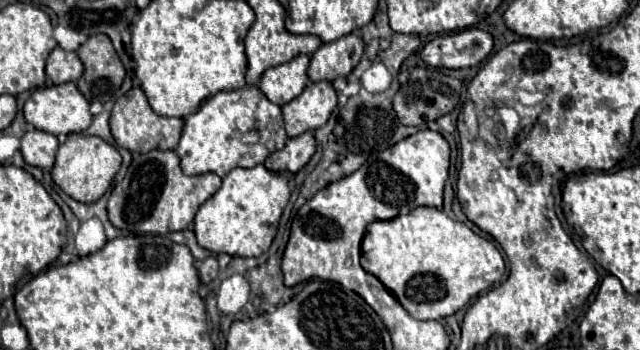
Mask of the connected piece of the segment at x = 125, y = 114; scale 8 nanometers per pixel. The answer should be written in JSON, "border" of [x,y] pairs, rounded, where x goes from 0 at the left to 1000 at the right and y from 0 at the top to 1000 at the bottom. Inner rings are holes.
{"border":[[[211,249],[180,289],[173,340],[170,340],[170,363],[180,391],[180,409],[205,437],[233,437],[245,420],[252,431],[273,431],[280,391],[283,391],[283,369],[286,369],[286,340],[264,340],[264,334],[242,329],[230,294],[223,254]]]}

